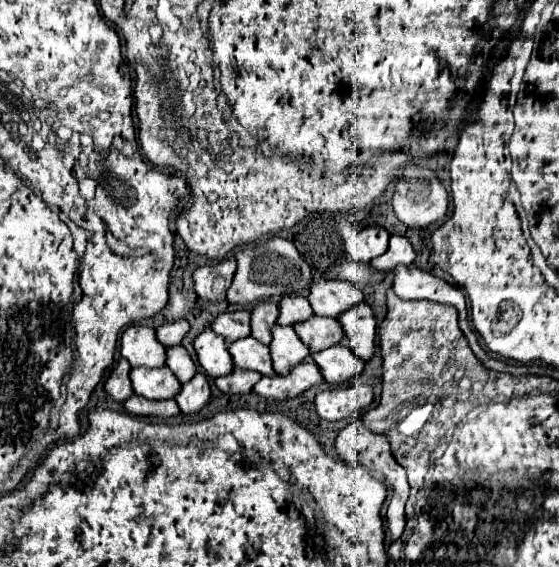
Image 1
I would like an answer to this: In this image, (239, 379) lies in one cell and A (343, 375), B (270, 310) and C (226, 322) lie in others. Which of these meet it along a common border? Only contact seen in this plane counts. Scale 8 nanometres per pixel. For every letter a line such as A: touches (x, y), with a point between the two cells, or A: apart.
A: apart
B: apart
C: apart

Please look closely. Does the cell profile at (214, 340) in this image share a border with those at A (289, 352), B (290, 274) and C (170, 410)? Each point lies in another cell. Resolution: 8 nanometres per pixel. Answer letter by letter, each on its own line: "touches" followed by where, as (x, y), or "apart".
A: apart
B: apart
C: apart

